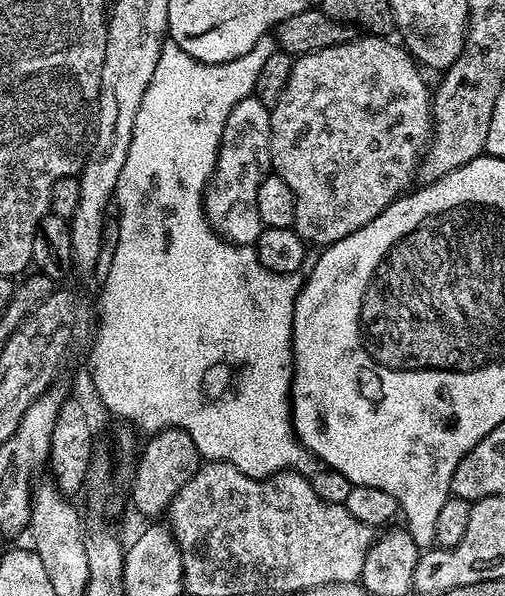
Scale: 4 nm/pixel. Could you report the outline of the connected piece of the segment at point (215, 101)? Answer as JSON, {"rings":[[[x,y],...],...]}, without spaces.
{"rings":[[[267,35],[256,39],[256,47],[252,47],[250,51],[244,55],[240,55],[236,59],[232,59],[228,63],[216,63],[209,65],[203,61],[197,61],[192,55],[188,55],[181,47],[173,43],[166,43],[162,46],[162,54],[156,63],[156,71],[152,71],[152,83],[148,87],[148,91],[144,91],[144,99],[140,103],[140,111],[136,111],[136,127],[132,131],[132,147],[128,147],[128,159],[124,159],[124,171],[120,171],[120,179],[118,180],[118,192],[116,194],[116,209],[118,205],[118,242],[114,245],[114,254],[110,257],[110,270],[106,273],[106,282],[102,285],[102,309],[100,305],[100,316],[96,321],[96,336],[93,338],[94,346],[90,349],[90,373],[94,376],[94,389],[102,396],[102,401],[110,409],[115,409],[122,417],[127,417],[138,428],[143,429],[146,435],[153,435],[161,432],[162,429],[186,429],[188,435],[192,435],[192,441],[196,443],[198,454],[206,461],[231,461],[238,469],[244,471],[249,477],[257,477],[265,479],[272,477],[276,473],[287,472],[291,467],[296,467],[301,460],[308,463],[315,462],[315,456],[298,440],[292,420],[292,382],[294,380],[294,300],[298,297],[298,292],[302,289],[303,278],[298,275],[287,275],[285,273],[273,273],[268,271],[260,263],[257,248],[249,245],[231,245],[229,241],[218,236],[213,229],[210,228],[210,221],[206,217],[206,206],[204,204],[204,194],[206,192],[206,184],[210,182],[210,174],[214,172],[214,164],[218,158],[218,148],[220,147],[220,139],[224,131],[224,123],[228,119],[228,115],[232,111],[232,107],[236,107],[236,103],[240,103],[245,97],[251,96],[254,91],[254,84],[263,69],[268,55],[272,55],[276,51],[276,41],[273,36]]]}

